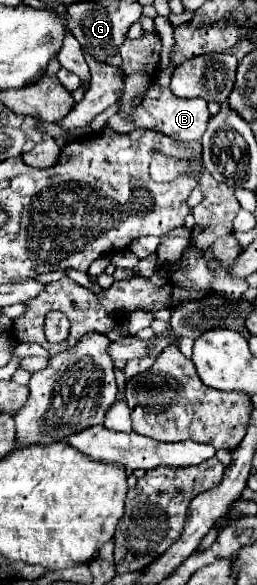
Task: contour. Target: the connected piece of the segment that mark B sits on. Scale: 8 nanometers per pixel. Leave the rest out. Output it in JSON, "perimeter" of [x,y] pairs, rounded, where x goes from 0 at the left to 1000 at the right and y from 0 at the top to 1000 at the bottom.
{"perimeter":[[[591,147],[576,150],[553,178],[537,181],[529,188],[529,202],[514,205],[482,205],[482,202],[459,202],[436,198],[420,202],[420,209],[405,212],[405,219],[436,222],[436,226],[506,226],[521,219],[584,219],[584,222],[607,222],[607,226],[630,226],[646,232],[661,232],[669,239],[778,239],[786,229],[802,226],[802,215],[809,215],[809,205],[817,205],[817,195],[809,195],[809,178],[802,171],[786,168],[693,168],[669,161],[661,150],[630,150],[630,147]]]}

